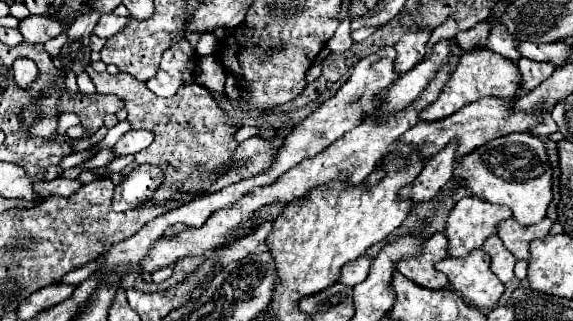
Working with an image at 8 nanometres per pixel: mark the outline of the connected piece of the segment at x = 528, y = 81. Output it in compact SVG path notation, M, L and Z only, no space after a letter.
M521 57L521 61L517 61L517 67L519 67L519 73L521 73L521 87L519 87L521 95L525 91L531 91L537 85L541 85L555 71L553 65L545 65L545 63L539 63L539 61L529 61L527 57Z

